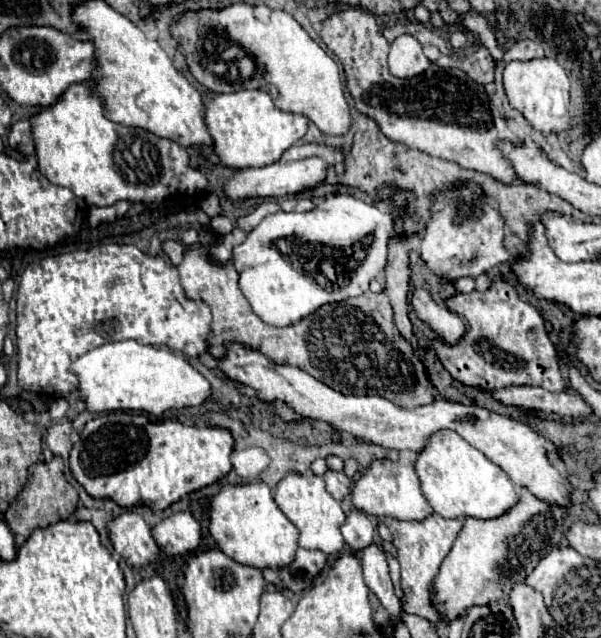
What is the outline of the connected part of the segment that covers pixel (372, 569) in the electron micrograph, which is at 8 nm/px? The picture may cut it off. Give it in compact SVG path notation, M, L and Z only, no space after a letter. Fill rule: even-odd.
M371 543L369 547L359 551L359 559L361 559L367 587L379 597L379 601L383 603L383 607L387 609L389 615L399 615L401 601L393 591L393 583L389 577L389 565L387 565L387 557L385 557L383 549L379 545Z

